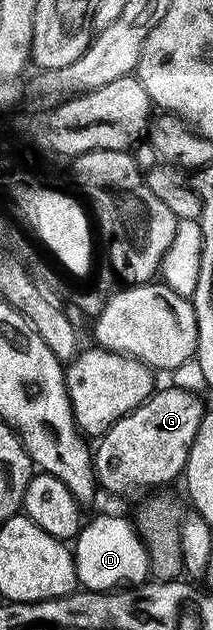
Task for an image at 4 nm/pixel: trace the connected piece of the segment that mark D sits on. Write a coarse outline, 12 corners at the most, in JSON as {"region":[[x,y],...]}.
{"region":[[97,516],[72,553],[82,589],[150,579],[147,550],[121,516]]}

